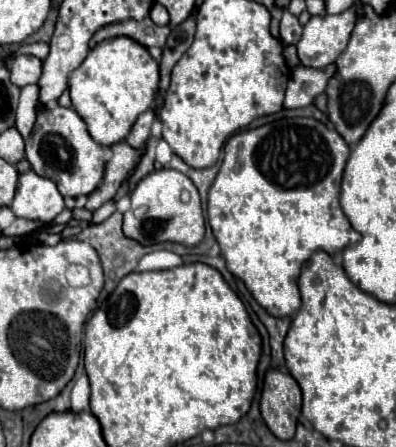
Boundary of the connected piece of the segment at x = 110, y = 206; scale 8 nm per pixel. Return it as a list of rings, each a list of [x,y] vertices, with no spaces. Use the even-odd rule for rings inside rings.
[[[110,200],[106,202],[101,208],[93,212],[91,221],[85,221],[88,225],[90,223],[99,224],[106,220],[113,212],[116,211],[116,202],[114,200]]]

